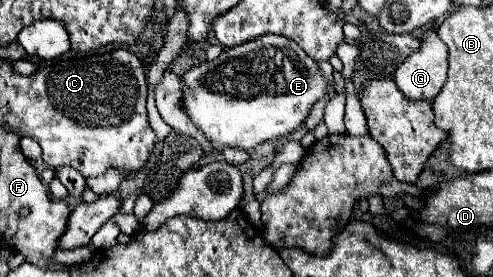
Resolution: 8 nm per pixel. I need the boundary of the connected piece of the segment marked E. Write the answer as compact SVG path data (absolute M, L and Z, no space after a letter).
M263 34L255 40L249 40L247 44L225 48L217 60L193 66L181 76L181 80L181 104L191 124L195 124L215 146L245 150L293 132L307 118L311 106L325 94L325 80L319 72L317 62L309 58L303 48L295 44L295 40L279 34Z

